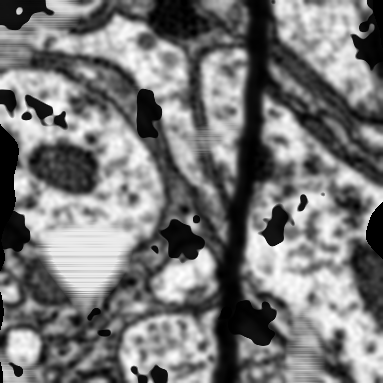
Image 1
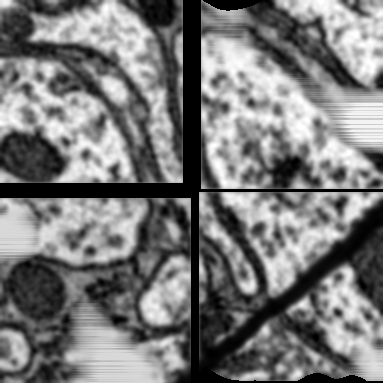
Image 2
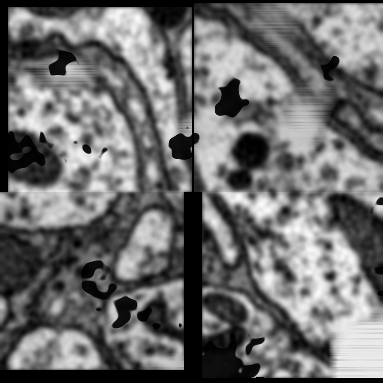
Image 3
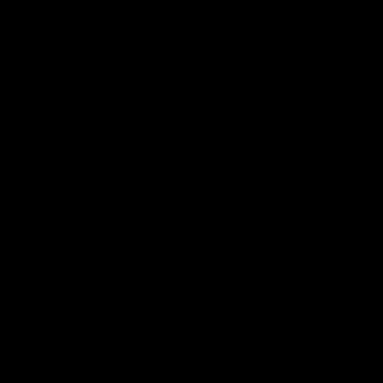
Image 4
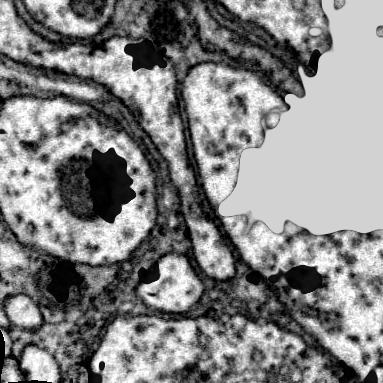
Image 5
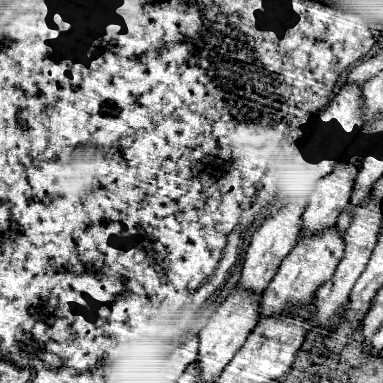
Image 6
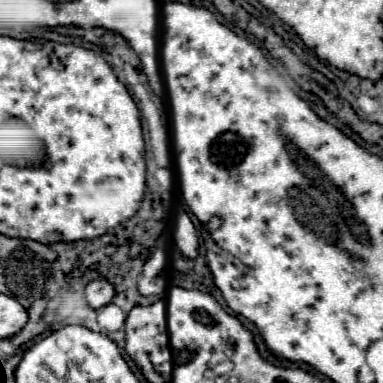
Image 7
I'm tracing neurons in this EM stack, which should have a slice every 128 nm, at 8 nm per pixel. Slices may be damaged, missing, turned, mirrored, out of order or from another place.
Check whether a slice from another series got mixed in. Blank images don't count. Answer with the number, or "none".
6

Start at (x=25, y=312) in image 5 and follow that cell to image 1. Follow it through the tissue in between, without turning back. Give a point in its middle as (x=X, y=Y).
(x=5, y=287)

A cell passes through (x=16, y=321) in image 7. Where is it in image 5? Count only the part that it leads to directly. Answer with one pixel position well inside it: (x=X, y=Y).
(x=42, y=371)

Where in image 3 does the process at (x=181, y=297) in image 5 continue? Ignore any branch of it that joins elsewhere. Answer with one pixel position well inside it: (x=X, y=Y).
(x=148, y=252)

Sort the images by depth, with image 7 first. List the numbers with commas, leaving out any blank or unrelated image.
7, 3, 2, 1, 5

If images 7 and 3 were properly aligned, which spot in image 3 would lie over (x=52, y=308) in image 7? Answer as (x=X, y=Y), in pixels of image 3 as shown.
(x=26, y=295)

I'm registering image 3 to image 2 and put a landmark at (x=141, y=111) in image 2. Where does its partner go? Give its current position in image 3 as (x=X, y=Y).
(x=152, y=119)

